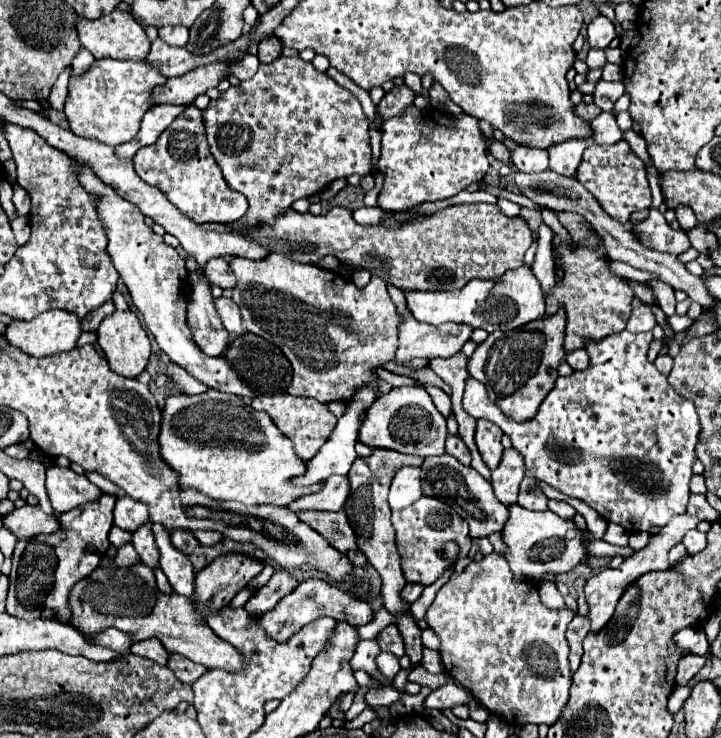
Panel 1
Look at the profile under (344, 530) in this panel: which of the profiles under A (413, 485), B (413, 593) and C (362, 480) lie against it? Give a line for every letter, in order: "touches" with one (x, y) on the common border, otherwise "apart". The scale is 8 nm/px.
A: apart
B: apart
C: touches (352, 528)

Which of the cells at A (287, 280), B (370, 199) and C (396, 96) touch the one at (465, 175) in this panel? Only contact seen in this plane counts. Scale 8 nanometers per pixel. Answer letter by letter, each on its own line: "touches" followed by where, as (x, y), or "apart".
A: apart
B: touches (382, 185)
C: touches (399, 115)

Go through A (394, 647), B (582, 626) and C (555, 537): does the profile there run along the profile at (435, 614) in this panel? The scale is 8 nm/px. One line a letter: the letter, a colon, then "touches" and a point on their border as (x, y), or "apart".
A: apart
B: touches (568, 645)
C: touches (513, 574)

